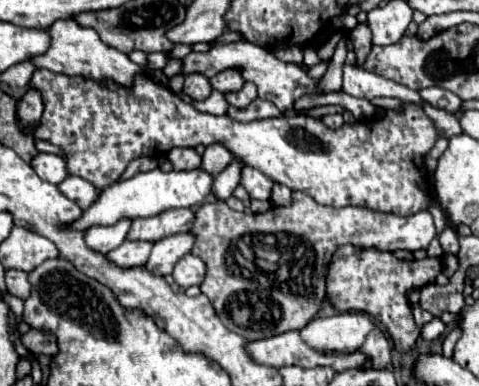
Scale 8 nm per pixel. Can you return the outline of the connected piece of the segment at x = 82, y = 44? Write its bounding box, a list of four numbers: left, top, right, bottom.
[31,19,145,89]

